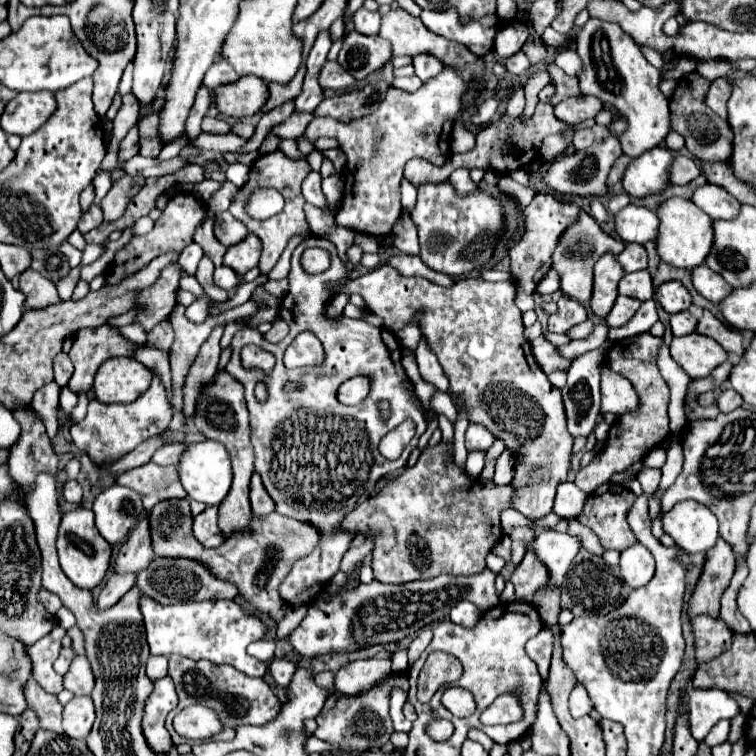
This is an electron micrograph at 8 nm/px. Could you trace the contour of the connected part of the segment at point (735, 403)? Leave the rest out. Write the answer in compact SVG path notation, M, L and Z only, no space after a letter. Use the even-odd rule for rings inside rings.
M731 387L723 389L723 391L719 393L719 399L717 399L717 405L719 405L721 413L731 413L733 409L741 407L741 403L743 403L743 399L741 399L741 397L739 397L739 393L737 393L737 391L733 391Z

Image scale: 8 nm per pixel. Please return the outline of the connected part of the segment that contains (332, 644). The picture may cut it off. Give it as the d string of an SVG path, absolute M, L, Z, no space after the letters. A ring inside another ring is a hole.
M485 569L479 575L473 577L453 577L453 575L441 575L429 581L413 581L413 583L403 583L403 585L385 585L381 581L371 581L369 585L361 583L357 589L341 593L333 597L331 601L313 601L309 605L307 617L299 623L299 627L287 637L293 651L301 657L315 657L315 655L329 655L329 653L349 653L349 651L359 651L369 645L381 645L381 643L393 643L401 641L407 635L413 635L415 631L429 627L437 621L443 621L451 607L465 601L475 603L481 611L493 609L499 603L499 595L495 593L495 577L497 573Z

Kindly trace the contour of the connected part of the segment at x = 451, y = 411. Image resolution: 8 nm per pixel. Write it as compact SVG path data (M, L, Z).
M437 391L435 397L431 399L431 407L433 407L437 413L443 413L443 415L455 425L455 421L457 421L457 409L455 409L455 405L453 405L453 401L451 401L449 395Z

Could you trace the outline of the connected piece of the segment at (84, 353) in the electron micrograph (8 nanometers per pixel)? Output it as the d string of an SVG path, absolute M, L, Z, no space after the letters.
M109 323L97 329L81 329L79 333L75 333L75 343L69 351L69 357L75 365L73 377L69 381L69 389L89 391L93 387L93 377L105 359L119 355L133 357L135 349L137 345L121 337L119 327L113 327Z

